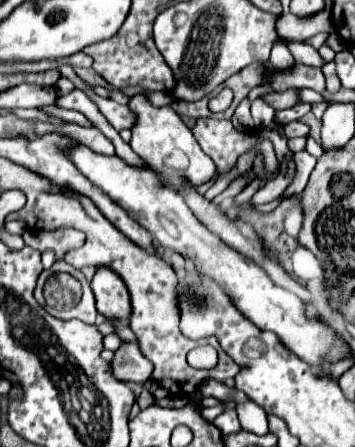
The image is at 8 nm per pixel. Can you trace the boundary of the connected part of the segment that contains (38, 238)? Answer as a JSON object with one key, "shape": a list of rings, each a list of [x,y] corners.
{"shape":[[[59,228],[59,230],[53,230],[53,232],[45,232],[45,230],[31,232],[31,230],[27,230],[23,234],[23,240],[25,240],[27,246],[31,246],[39,252],[53,250],[55,260],[63,260],[67,252],[79,248],[85,242],[85,236],[79,230],[73,230],[73,228]]]}

